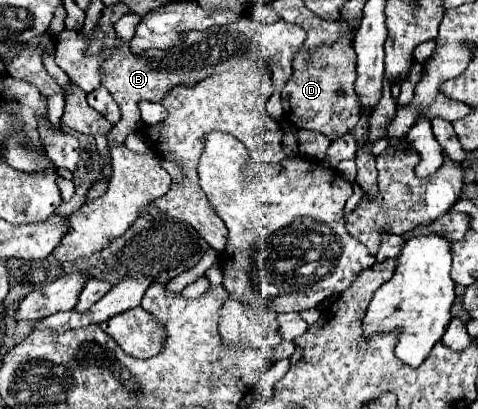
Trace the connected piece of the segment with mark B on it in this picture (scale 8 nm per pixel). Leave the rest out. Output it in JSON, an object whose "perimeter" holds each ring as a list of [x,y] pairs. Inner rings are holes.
{"perimeter":[[[243,16],[235,24],[215,26],[215,28],[205,30],[203,38],[199,38],[195,44],[177,46],[171,50],[147,50],[143,54],[131,54],[131,48],[127,42],[117,44],[115,28],[111,28],[111,34],[103,38],[103,48],[99,50],[99,54],[87,54],[87,46],[91,44],[93,32],[95,30],[91,30],[89,36],[83,36],[79,30],[65,28],[61,34],[57,34],[55,62],[83,92],[89,94],[99,86],[105,86],[111,92],[113,100],[121,108],[121,120],[113,126],[111,134],[107,134],[109,144],[123,144],[127,134],[137,130],[137,124],[141,122],[139,102],[143,100],[161,102],[163,98],[167,98],[171,88],[181,86],[181,84],[195,86],[201,78],[219,74],[243,58],[259,58],[265,62],[265,66],[271,66],[275,90],[273,90],[273,106],[267,106],[267,110],[275,120],[281,120],[283,106],[281,106],[279,88],[283,88],[287,78],[291,78],[293,58],[307,38],[301,26],[295,26],[283,20],[275,24],[261,24],[249,16]]]}

